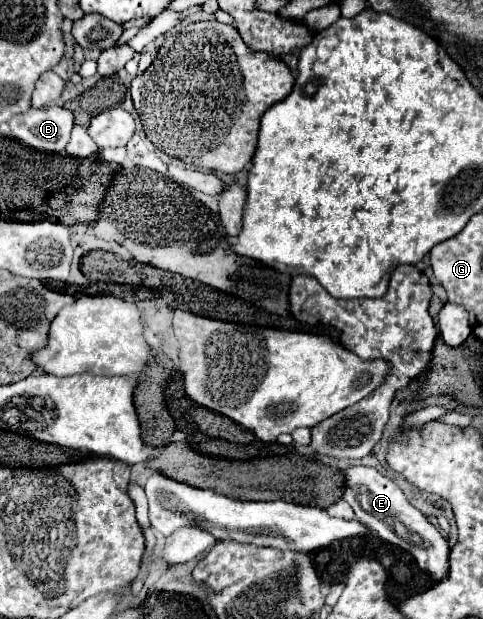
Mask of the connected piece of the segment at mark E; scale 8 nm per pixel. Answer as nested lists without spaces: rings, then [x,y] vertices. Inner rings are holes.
[[[357,465],[341,469],[341,473],[345,477],[343,499],[353,507],[357,519],[371,527],[383,541],[411,553],[419,569],[425,571],[433,581],[443,581],[449,573],[449,543],[441,537],[437,527],[431,525],[427,517],[405,499],[403,491],[377,469]]]

